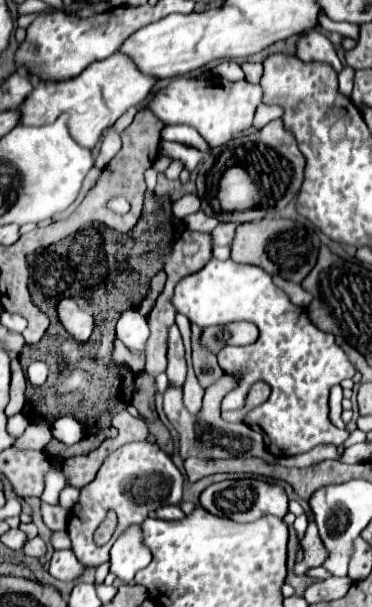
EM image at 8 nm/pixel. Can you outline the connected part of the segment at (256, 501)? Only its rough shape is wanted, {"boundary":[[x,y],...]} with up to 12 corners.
{"boundary":[[255,477],[227,479],[201,505],[237,523],[285,517],[285,489]]}

